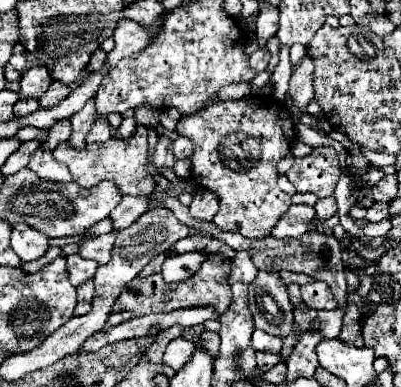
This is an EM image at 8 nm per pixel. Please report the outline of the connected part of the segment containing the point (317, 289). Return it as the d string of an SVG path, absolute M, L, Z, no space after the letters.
M311 281L301 287L301 299L311 307L311 309L335 309L337 301L329 289L327 283L323 281Z

